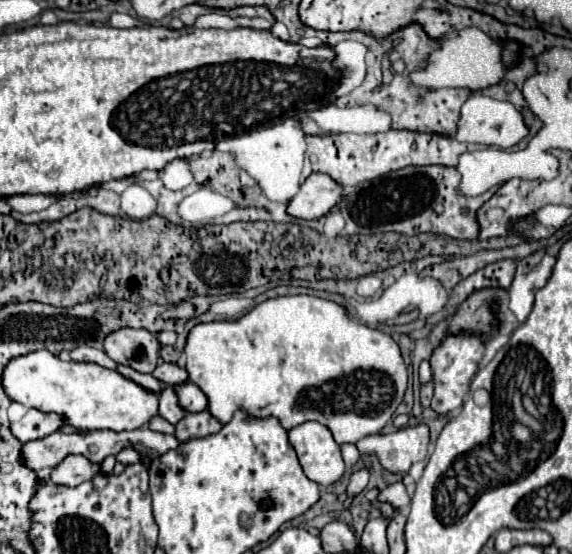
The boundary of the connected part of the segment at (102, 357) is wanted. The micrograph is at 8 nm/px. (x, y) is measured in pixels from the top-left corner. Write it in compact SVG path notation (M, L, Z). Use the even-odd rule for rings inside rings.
M79 345L71 351L71 357L73 361L79 361L79 363L97 363L101 367L107 367L107 369L115 369L117 363L113 363L113 359L109 359L109 355L105 355L105 351L101 349L93 349L89 345Z

